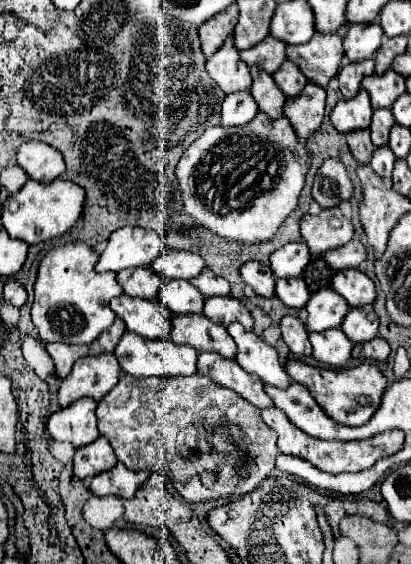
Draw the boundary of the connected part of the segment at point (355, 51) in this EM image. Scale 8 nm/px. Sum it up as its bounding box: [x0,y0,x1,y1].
[343,21,383,63]

